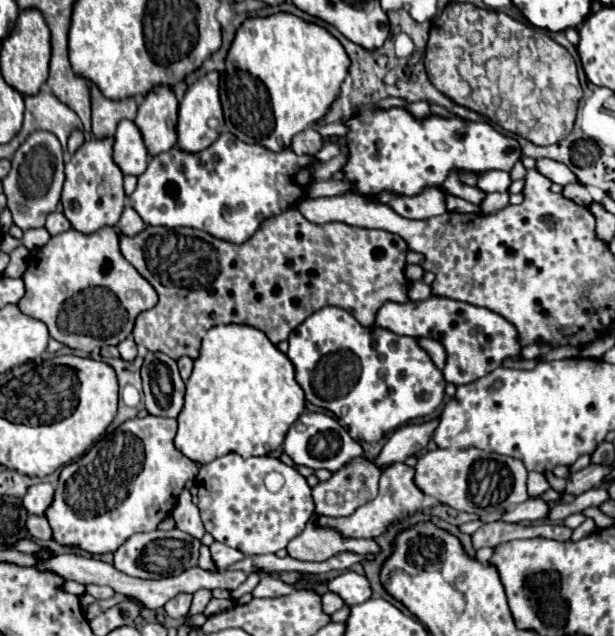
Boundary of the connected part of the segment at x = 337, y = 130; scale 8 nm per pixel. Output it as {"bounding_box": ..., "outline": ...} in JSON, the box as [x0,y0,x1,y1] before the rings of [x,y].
{"bounding_box":[316,120,348,138],"outline":[[[340,120],[340,122],[336,122],[336,124],[324,124],[324,126],[316,126],[316,130],[324,136],[324,138],[328,138],[328,136],[338,136],[338,138],[342,138],[342,136],[346,136],[348,134],[348,126],[346,126],[346,120]]]}

